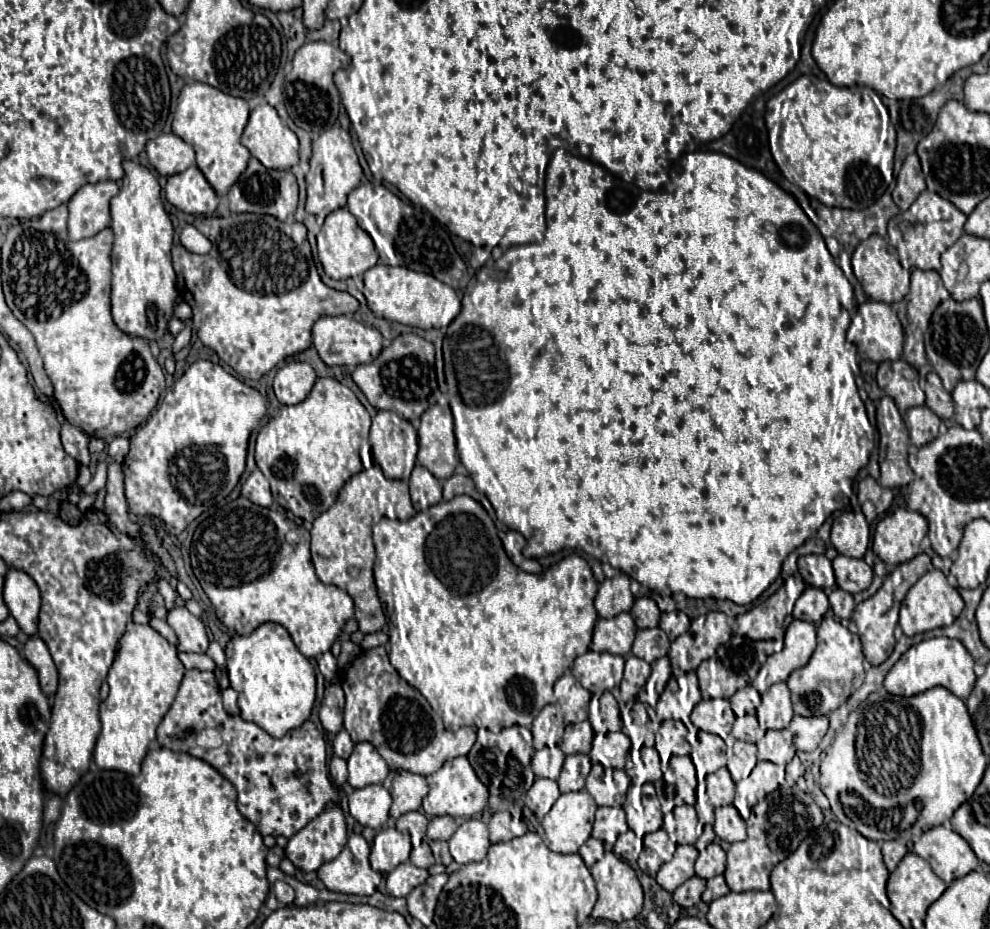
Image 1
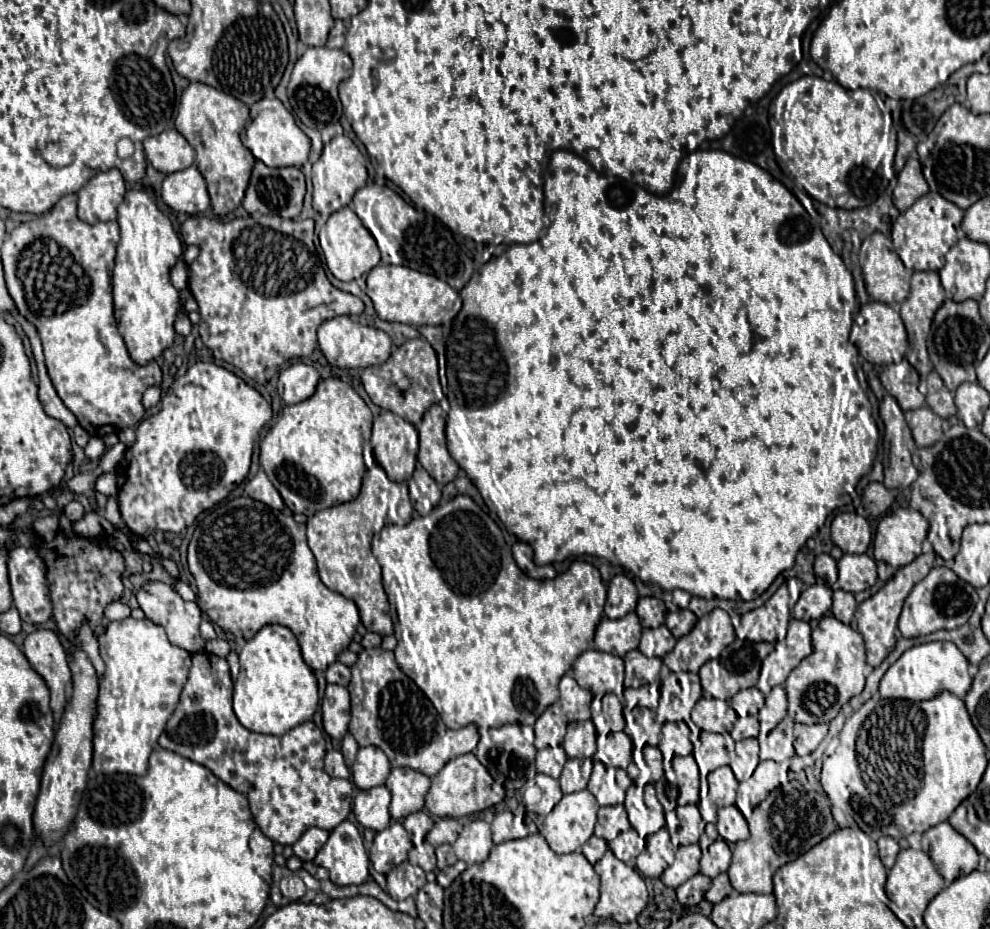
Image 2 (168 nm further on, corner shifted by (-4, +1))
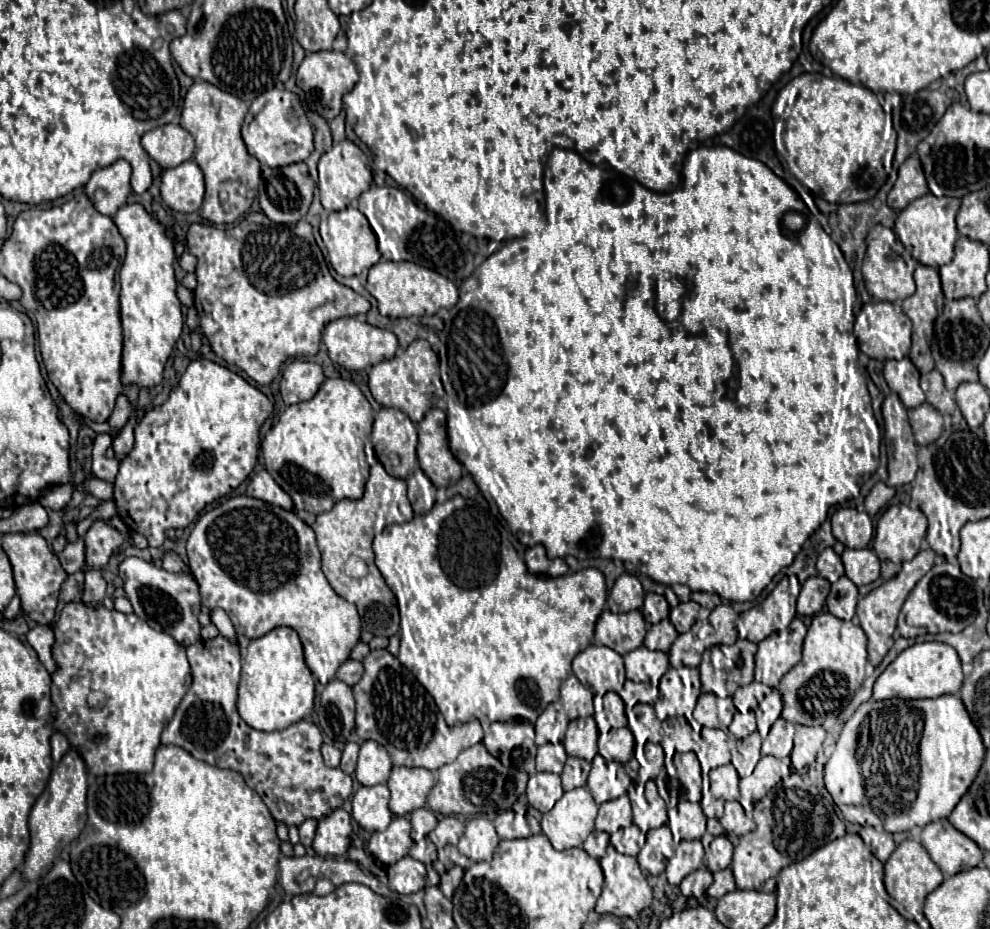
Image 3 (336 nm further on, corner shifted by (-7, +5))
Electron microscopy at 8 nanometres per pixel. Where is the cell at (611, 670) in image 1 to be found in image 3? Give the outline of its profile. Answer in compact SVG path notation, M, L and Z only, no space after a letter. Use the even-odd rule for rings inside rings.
M600 644L582 650L572 662L572 672L594 696L604 696L610 690L620 692L626 680L622 656Z

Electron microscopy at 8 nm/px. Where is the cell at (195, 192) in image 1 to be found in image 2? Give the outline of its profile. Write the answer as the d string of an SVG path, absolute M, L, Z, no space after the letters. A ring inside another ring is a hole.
M195 164L187 170L169 174L161 186L161 198L175 212L201 214L209 208L207 186Z

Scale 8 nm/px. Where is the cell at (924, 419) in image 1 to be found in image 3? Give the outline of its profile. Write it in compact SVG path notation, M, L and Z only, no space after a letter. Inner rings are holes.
M928 402L920 404L918 408L909 409L908 419L914 430L914 438L920 446L936 442L936 438L940 438L944 430L942 414L936 408L932 408Z

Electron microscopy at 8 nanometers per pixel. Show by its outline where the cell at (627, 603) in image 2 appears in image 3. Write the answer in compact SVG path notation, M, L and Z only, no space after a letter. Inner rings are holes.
M622 574L616 578L614 588L608 594L608 608L612 612L630 612L640 610L644 600L642 584L632 574Z

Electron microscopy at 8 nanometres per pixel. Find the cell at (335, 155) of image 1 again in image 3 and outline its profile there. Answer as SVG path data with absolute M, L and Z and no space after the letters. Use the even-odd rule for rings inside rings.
M340 140L328 152L322 154L318 162L318 174L320 174L320 180L318 180L320 202L328 212L344 210L346 206L350 206L352 200L356 200L364 190L368 190L372 182L372 172L370 172L366 154L350 140Z

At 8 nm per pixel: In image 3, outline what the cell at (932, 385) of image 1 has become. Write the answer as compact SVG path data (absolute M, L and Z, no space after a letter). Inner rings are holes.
M938 370L930 372L930 390L926 392L926 402L932 404L942 414L952 414L956 408L954 392L944 386L944 378Z

